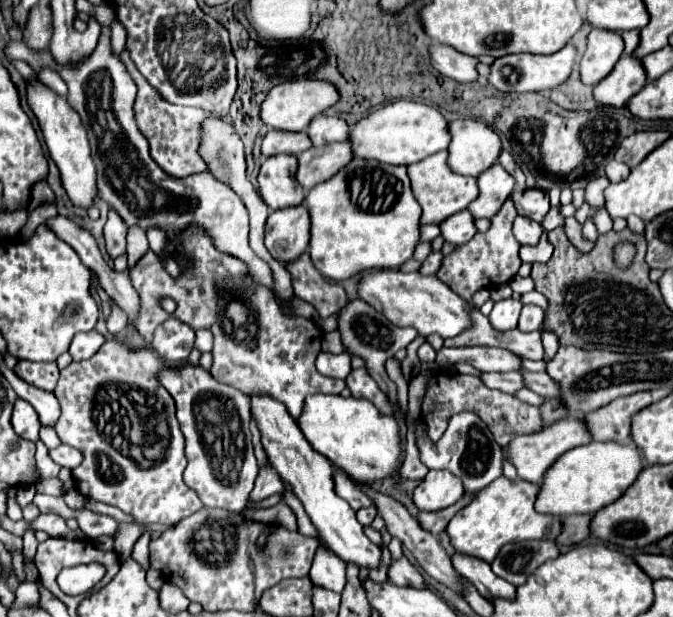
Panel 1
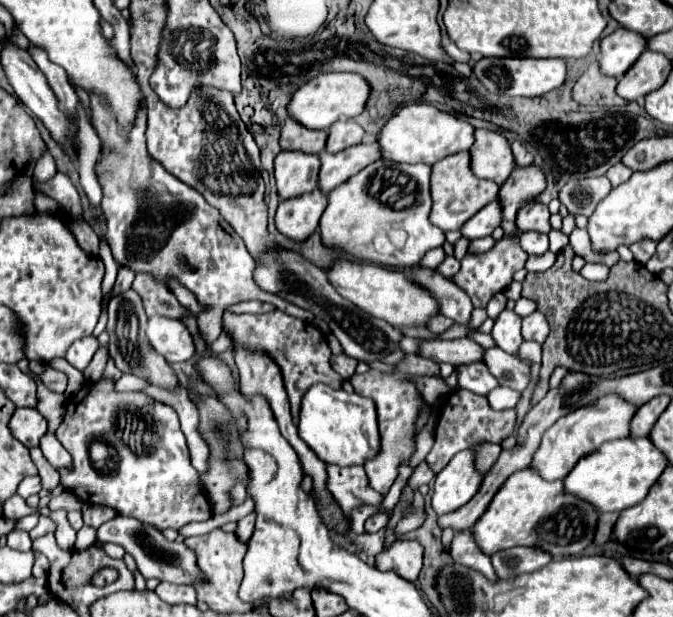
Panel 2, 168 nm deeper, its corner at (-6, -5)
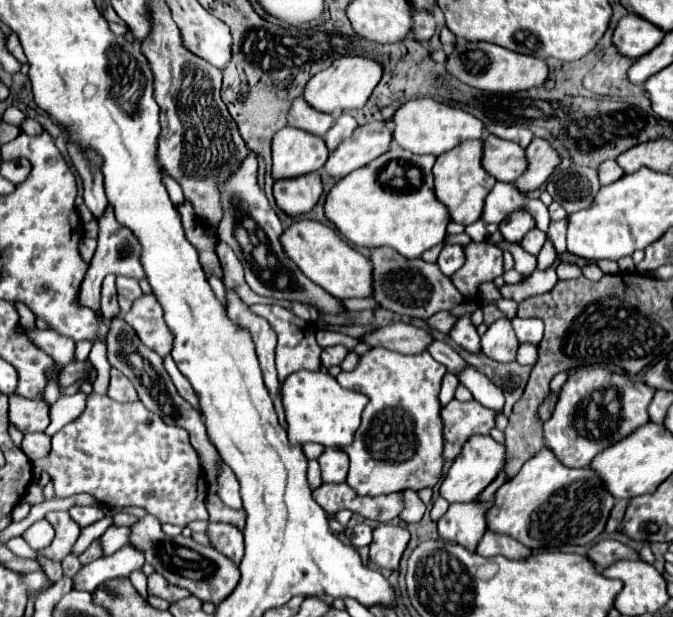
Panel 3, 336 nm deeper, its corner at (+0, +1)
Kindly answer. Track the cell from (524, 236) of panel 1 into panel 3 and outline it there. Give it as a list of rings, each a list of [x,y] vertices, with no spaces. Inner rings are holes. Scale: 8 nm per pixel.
[[[532,228],[520,244],[522,244],[522,248],[526,252],[530,252],[530,254],[536,256],[540,252],[540,248],[544,246],[544,242],[546,242],[546,234],[542,230],[538,230],[538,228]]]

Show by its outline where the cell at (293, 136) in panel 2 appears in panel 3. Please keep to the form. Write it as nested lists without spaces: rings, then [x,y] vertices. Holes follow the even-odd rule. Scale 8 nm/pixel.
[[[302,96],[296,98],[296,102],[292,104],[290,114],[288,114],[290,126],[306,130],[306,132],[316,134],[316,136],[324,136],[330,130],[332,122],[334,122],[334,118],[330,114],[312,110],[312,106],[308,106],[308,102],[304,102]]]

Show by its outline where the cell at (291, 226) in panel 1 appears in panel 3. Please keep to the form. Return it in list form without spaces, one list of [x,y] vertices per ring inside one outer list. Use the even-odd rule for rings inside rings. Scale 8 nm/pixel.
[[[320,172],[302,174],[300,178],[284,178],[274,182],[274,198],[288,216],[306,214],[314,208],[324,192]]]

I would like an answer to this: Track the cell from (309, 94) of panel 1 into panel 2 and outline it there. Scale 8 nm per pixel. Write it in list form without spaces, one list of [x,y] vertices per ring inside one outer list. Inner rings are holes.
[[[350,72],[318,74],[316,78],[308,80],[294,92],[286,110],[288,110],[288,116],[298,120],[298,124],[302,124],[304,128],[326,130],[336,120],[348,120],[358,116],[364,110],[368,92],[370,92],[368,82],[358,74],[350,74]]]

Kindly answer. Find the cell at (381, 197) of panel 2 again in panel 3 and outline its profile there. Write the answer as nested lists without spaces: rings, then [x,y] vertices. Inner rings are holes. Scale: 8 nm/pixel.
[[[392,144],[392,148],[386,154],[378,156],[364,168],[350,172],[346,178],[334,184],[324,204],[328,220],[334,222],[340,234],[346,236],[346,240],[356,246],[366,246],[366,248],[390,246],[406,258],[420,258],[422,252],[440,244],[446,238],[446,226],[450,224],[450,214],[446,206],[438,202],[434,192],[434,174],[432,174],[434,162],[436,156],[432,154],[412,154]]]

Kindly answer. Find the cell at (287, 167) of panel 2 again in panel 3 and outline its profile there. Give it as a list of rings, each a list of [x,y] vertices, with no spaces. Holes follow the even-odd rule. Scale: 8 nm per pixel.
[[[292,126],[282,128],[272,142],[272,176],[296,178],[300,174],[316,172],[328,160],[328,148],[322,138],[308,134],[304,130],[294,130]]]

